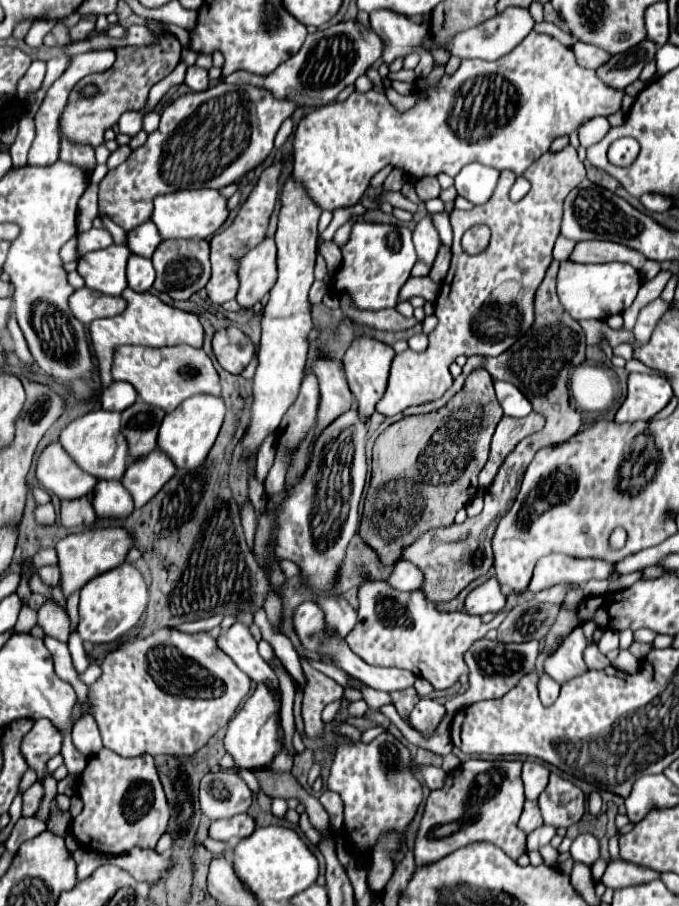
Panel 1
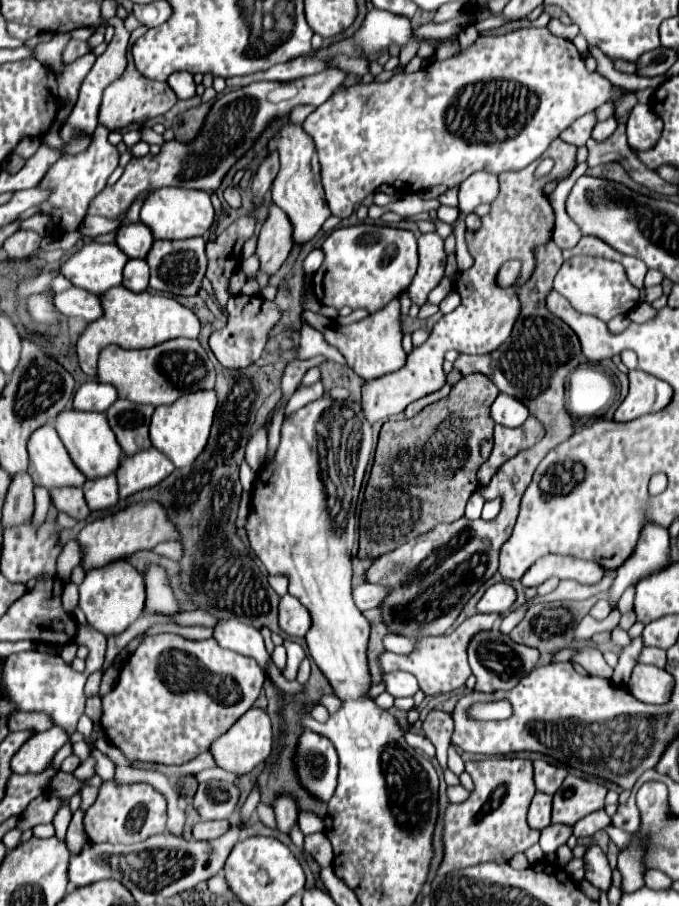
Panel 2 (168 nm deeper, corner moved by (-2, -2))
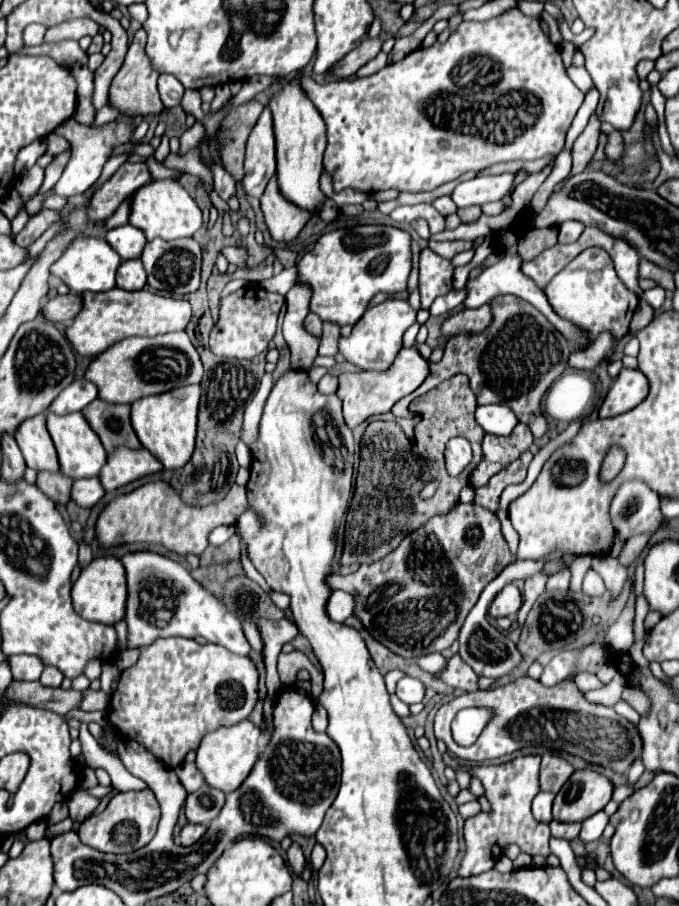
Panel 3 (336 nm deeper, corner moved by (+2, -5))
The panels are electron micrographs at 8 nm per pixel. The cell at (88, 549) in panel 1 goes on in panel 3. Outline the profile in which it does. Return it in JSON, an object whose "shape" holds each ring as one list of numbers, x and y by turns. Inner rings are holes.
{"shape":[[150,482,138,490,114,498,96,520,96,540,102,548,114,548,132,542,162,544,170,552,178,554,202,554,208,546,208,536,216,526,236,524,242,512,248,508,246,488,234,484,228,496,220,504,204,508,188,508,166,482]]}

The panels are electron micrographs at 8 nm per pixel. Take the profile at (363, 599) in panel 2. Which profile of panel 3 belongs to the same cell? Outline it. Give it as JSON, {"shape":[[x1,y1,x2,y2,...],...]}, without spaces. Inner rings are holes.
{"shape":[[334,590,330,600,328,600,328,616,332,616,332,620,346,620,354,614,356,608,356,600,350,592,344,590]]}

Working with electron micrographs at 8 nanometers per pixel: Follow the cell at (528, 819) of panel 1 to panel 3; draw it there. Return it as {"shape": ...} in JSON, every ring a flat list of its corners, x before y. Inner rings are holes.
{"shape":[[540,792,534,800,532,800,532,814,538,822,548,824,552,820,552,800,554,794,552,792]]}

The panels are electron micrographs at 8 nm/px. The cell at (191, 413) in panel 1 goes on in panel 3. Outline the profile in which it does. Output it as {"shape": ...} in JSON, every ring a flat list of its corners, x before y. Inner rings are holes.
{"shape":[[184,386,174,392,164,392,160,396,146,396,132,404,132,428,140,438,142,446,150,450,168,470,182,468,192,452,196,442,198,426,198,404,200,404,200,386]]}

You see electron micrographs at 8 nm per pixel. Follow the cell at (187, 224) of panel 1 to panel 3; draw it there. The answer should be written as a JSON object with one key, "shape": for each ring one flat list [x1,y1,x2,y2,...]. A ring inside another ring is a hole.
{"shape":[[154,180,134,192,130,224,140,228,148,240,154,240,154,238,162,238,162,240,192,238,194,232,200,230,202,222,204,220,202,220,200,206,176,180]]}

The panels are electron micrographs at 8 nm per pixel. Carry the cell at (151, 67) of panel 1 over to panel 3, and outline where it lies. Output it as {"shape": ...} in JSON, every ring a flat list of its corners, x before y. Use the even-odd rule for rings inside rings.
{"shape":[[140,28,134,34,134,40,130,42,130,48,126,52,126,60,124,60,122,68,118,70,118,74,114,76,114,80,110,84,108,104,112,108,116,108,120,112,120,116,148,116,148,114,158,116,164,110,164,104,156,90,158,72,152,72,148,68,148,60,144,60,144,40,146,40,146,32,144,32,144,28]]}

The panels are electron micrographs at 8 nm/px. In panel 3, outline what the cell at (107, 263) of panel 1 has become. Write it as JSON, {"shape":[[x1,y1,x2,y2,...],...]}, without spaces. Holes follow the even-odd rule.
{"shape":[[78,236,66,250,64,254,52,264,50,272,54,276,58,276,72,292,82,294,82,292,106,292,110,288,114,288,114,276,116,270,120,266,122,258,106,244,106,240,98,240,98,238,84,238]]}

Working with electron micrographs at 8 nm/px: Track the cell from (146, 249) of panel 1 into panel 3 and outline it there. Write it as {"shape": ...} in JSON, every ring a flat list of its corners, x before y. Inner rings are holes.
{"shape":[[124,224,124,226,118,226,118,228,110,230,106,240,120,254,122,260,140,258,140,252,146,246,144,232,140,232,140,228,132,226,132,224]]}

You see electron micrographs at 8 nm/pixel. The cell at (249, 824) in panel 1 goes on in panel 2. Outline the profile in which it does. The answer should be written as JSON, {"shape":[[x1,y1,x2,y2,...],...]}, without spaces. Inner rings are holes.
{"shape":[[200,821,192,827,192,837,200,839,200,841,216,839,216,837,224,835,228,831,228,827,230,827,228,821]]}

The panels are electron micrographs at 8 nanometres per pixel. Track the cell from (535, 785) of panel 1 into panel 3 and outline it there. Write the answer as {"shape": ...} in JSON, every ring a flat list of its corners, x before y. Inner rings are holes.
{"shape":[[544,754,540,766,540,790,556,794,562,788,562,784,572,776,572,772,574,768,560,756]]}

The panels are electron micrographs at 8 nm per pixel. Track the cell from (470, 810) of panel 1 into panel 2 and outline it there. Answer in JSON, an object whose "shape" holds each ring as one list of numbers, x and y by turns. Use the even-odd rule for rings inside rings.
{"shape":[[482,759,466,761,466,773,474,779,474,791,468,801,446,809,444,827,444,861,438,875,472,867,484,861,508,863,516,853,526,851,540,839,538,829,530,829,526,813,536,793,534,767,530,759]]}

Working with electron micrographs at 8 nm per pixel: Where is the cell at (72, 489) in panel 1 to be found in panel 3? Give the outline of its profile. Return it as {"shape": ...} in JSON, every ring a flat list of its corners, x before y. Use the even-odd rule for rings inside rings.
{"shape":[[44,414,24,420,24,424,20,424,20,428,16,430,14,438,22,450,28,468,36,472,60,472,56,448,46,430]]}

